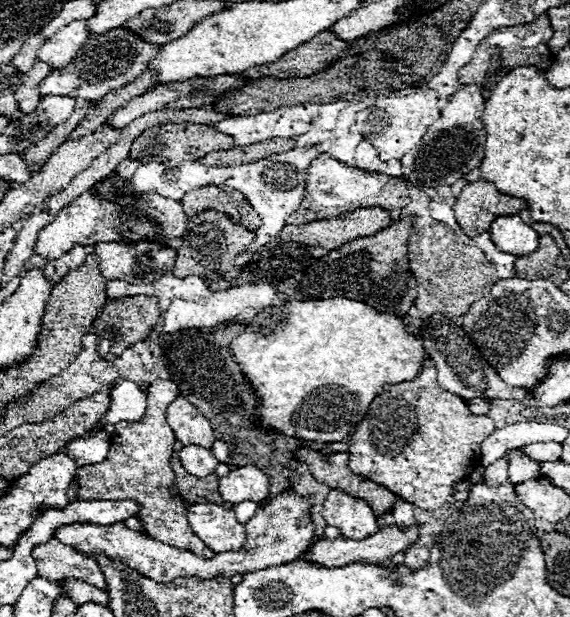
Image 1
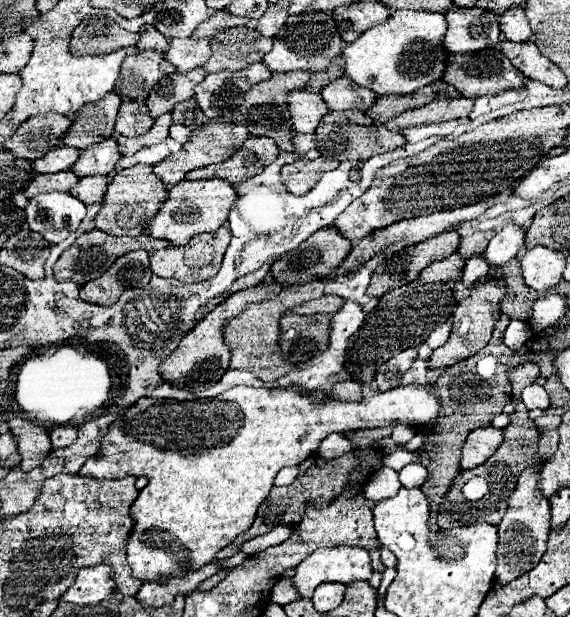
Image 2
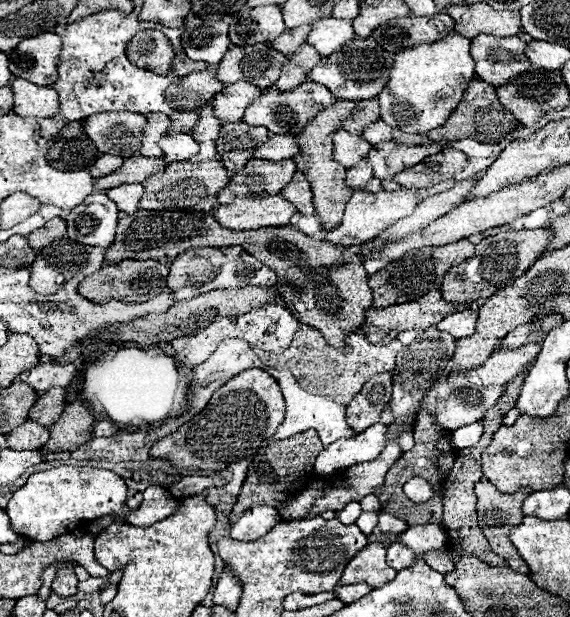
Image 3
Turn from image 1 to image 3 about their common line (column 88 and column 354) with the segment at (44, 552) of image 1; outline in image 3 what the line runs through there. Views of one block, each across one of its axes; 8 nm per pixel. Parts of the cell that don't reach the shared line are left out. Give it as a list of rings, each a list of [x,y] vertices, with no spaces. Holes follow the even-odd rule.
[[[368,544],[348,562],[340,582],[342,584],[366,582],[370,588],[380,588],[388,580],[394,580],[394,576],[396,570],[386,564],[386,548],[380,544]]]

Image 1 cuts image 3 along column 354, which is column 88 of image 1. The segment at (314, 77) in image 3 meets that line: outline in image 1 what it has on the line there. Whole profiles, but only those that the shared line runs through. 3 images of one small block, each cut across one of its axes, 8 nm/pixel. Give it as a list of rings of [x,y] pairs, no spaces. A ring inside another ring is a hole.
[[[112,28],[102,34],[92,34],[84,42],[84,48],[76,52],[76,60],[68,64],[66,68],[52,70],[42,82],[40,82],[40,94],[42,96],[72,96],[72,98],[84,98],[84,100],[100,100],[110,90],[122,88],[124,84],[136,80],[148,66],[148,62],[156,56],[160,48],[146,44],[136,34],[124,30],[124,28]]]

